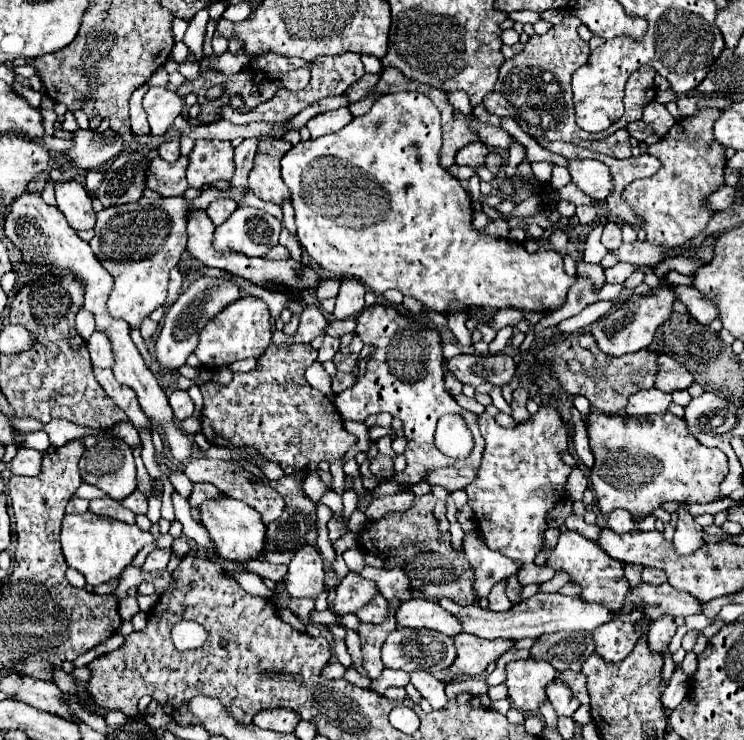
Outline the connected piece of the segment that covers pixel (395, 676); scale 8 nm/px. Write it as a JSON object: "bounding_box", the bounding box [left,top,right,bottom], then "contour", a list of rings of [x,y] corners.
{"bounding_box":[370,670,410,694],"contour":[[[382,670],[382,674],[372,680],[372,686],[370,690],[378,692],[378,694],[384,694],[390,686],[406,686],[410,682],[410,674],[408,672],[402,672],[402,670]]]}

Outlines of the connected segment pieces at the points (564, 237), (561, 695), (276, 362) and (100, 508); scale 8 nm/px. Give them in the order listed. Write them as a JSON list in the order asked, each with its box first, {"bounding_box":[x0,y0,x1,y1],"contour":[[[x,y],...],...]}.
[{"bounding_box":[548,230,568,252],"contour":[[[554,230],[550,236],[548,236],[548,242],[554,246],[556,252],[562,252],[566,246],[568,246],[568,234],[564,230]]]},{"bounding_box":[546,674,580,716],"contour":[[[560,674],[556,676],[554,682],[550,682],[546,686],[546,696],[550,698],[550,702],[556,708],[556,714],[558,716],[572,716],[580,708],[580,702],[572,696],[568,684],[562,682]]]},{"bounding_box":[200,344,356,474],"contour":[[[270,344],[258,358],[256,368],[246,374],[234,374],[230,384],[204,382],[200,386],[204,394],[204,436],[218,446],[252,446],[266,460],[278,462],[285,474],[302,472],[308,462],[342,458],[356,444],[356,436],[344,430],[342,416],[330,398],[312,388],[304,376],[316,354],[310,344]]]},{"bounding_box":[90,498,136,524],"contour":[[[100,498],[100,500],[90,500],[90,512],[98,514],[98,516],[108,516],[108,518],[114,518],[114,520],[122,520],[126,524],[134,524],[136,520],[136,514],[126,510],[118,500],[112,500],[112,498]]]}]

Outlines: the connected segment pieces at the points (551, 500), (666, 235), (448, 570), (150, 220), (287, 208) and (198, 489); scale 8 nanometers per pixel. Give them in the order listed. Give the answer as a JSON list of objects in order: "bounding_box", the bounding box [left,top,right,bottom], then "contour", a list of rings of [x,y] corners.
[{"bounding_box":[466,404,572,586],"contour":[[[548,404],[540,406],[536,414],[514,428],[498,426],[486,412],[480,414],[478,426],[486,446],[478,476],[466,488],[478,532],[482,532],[488,548],[524,564],[518,572],[523,586],[549,581],[555,575],[554,570],[549,566],[537,566],[534,558],[542,550],[548,512],[558,502],[566,500],[566,482],[572,472],[572,468],[562,462],[562,454],[568,452],[568,426],[560,412]]]},{"bounding_box":[622,110,726,248],"contour":[[[700,110],[698,114],[676,122],[658,144],[648,146],[648,154],[656,156],[662,166],[654,176],[628,184],[622,194],[638,216],[644,218],[646,242],[674,248],[706,228],[712,212],[702,206],[702,200],[722,186],[722,174],[726,168],[724,146],[712,136],[712,126],[718,114],[720,110]]]},{"bounding_box":[358,494,474,604],"contour":[[[426,494],[422,498],[414,500],[414,508],[408,508],[406,512],[392,512],[390,516],[384,516],[384,520],[378,520],[376,524],[366,522],[362,532],[358,534],[358,548],[364,552],[376,554],[380,558],[394,558],[400,556],[406,564],[402,570],[406,572],[410,586],[414,592],[418,592],[426,600],[436,600],[438,596],[448,596],[458,604],[474,604],[474,574],[470,572],[470,564],[464,554],[458,554],[452,548],[450,532],[442,534],[432,510],[434,510],[436,498],[432,494]]]},{"bounding_box":[90,138,258,328],"contour":[[[246,138],[236,150],[234,150],[234,160],[238,160],[236,164],[236,172],[230,180],[230,190],[218,190],[218,188],[204,188],[202,194],[194,200],[188,200],[184,196],[178,198],[156,198],[150,200],[148,204],[142,202],[132,202],[126,206],[110,206],[104,208],[102,212],[98,212],[98,220],[96,220],[96,228],[94,228],[94,238],[90,240],[90,248],[94,252],[94,256],[100,260],[100,264],[114,276],[114,290],[110,294],[108,300],[108,312],[124,322],[128,322],[130,328],[140,328],[142,320],[146,316],[150,316],[156,308],[160,308],[166,300],[166,290],[168,290],[168,280],[170,280],[170,270],[174,266],[178,266],[182,254],[186,252],[186,216],[190,208],[206,208],[210,202],[220,200],[220,198],[230,198],[236,204],[242,204],[246,192],[248,192],[248,172],[252,168],[252,160],[256,154],[256,144],[258,138]]]},{"bounding_box":[280,200,296,234],"contour":[[[284,200],[280,206],[282,206],[282,210],[284,210],[284,224],[286,224],[286,228],[290,230],[290,234],[294,234],[294,232],[296,232],[296,228],[294,228],[294,208],[292,208],[290,200]]]},{"bounding_box":[190,484,222,518],"contour":[[[194,484],[194,490],[192,490],[192,494],[190,494],[190,506],[192,506],[192,516],[194,518],[198,518],[198,510],[196,510],[196,506],[200,506],[202,502],[206,502],[206,500],[214,500],[214,498],[220,498],[222,496],[222,492],[218,492],[212,484]]]}]

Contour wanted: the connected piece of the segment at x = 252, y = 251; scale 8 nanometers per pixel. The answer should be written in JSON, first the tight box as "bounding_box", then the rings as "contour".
{"bounding_box":[216,206,280,256],"contour":[[[238,206],[232,216],[216,228],[216,250],[234,250],[246,256],[264,256],[278,244],[280,222],[264,210]]]}

